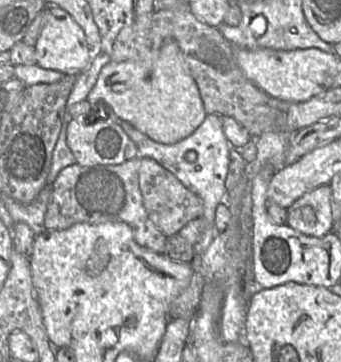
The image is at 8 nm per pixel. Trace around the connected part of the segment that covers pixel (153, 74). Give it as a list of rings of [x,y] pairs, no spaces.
[[[165,40],[155,61],[109,61],[86,100],[107,105],[119,119],[167,145],[191,135],[207,116],[197,84],[174,40]]]

